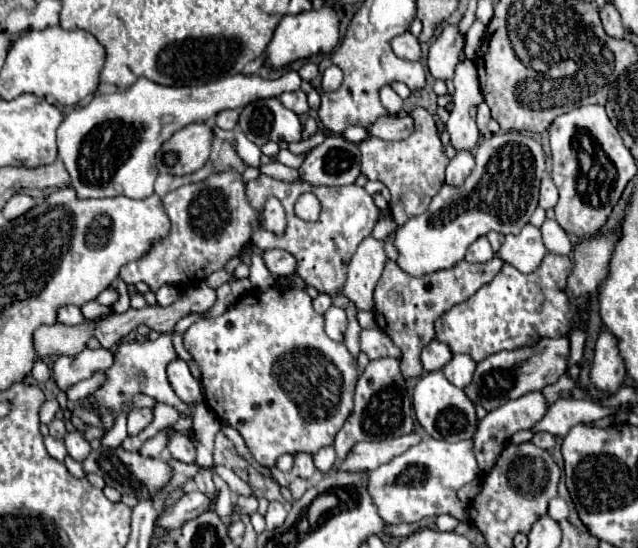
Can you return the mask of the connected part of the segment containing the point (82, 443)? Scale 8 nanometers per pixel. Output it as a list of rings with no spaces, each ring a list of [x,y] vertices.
[[[73,430],[73,432],[67,432],[65,434],[65,446],[67,446],[67,452],[71,458],[75,458],[77,462],[85,460],[91,446],[89,446],[89,440],[79,432],[79,430]]]

